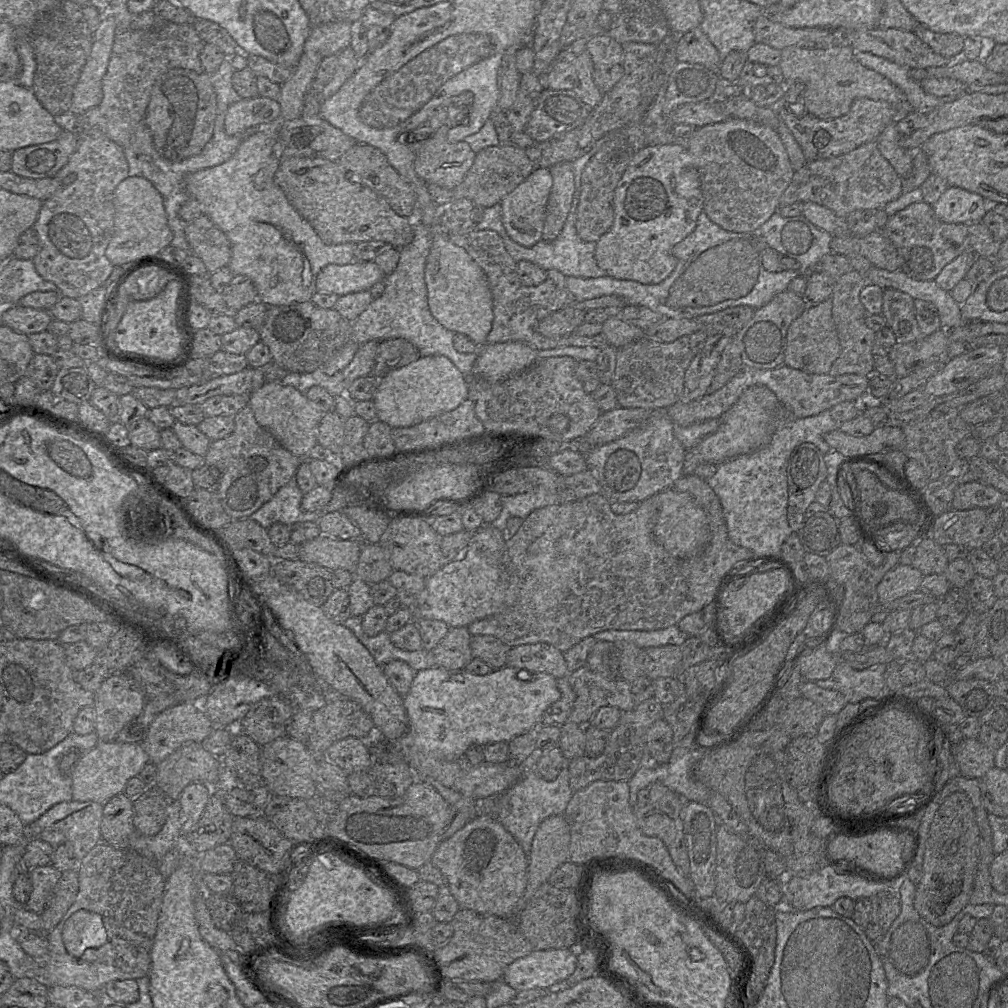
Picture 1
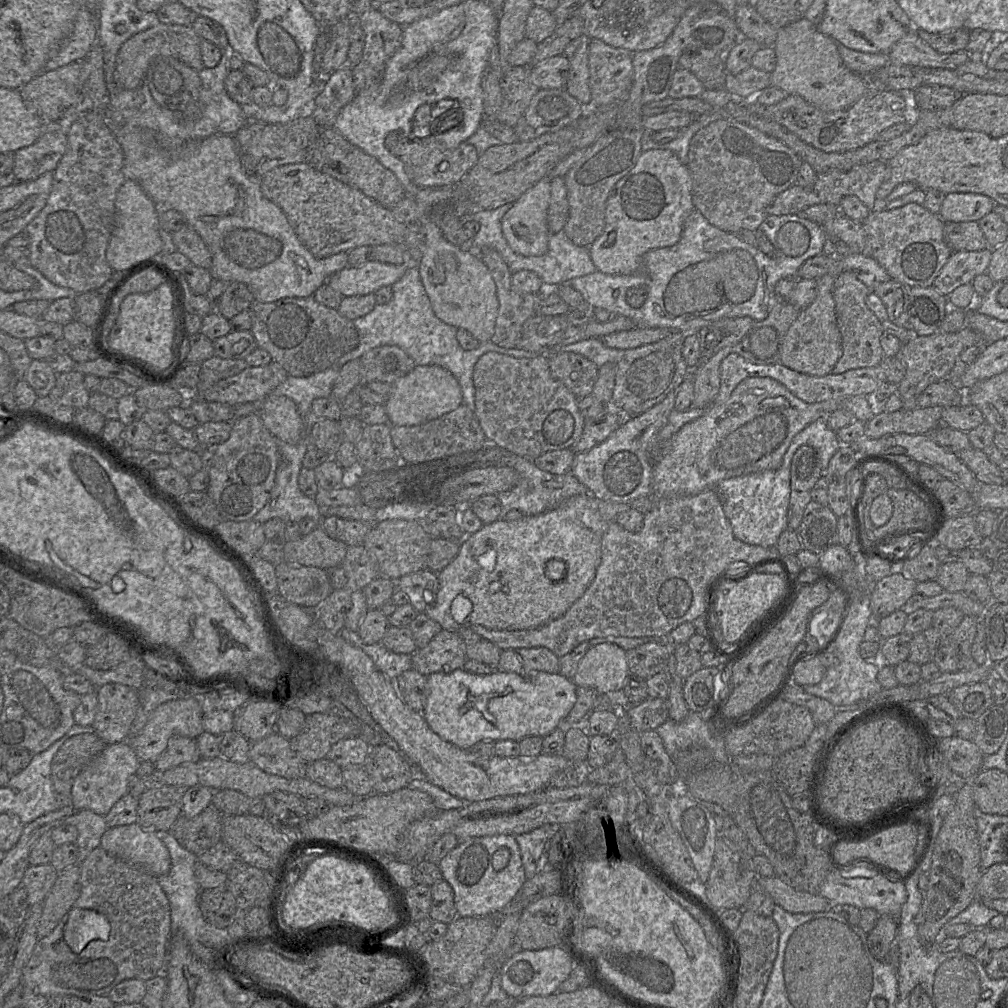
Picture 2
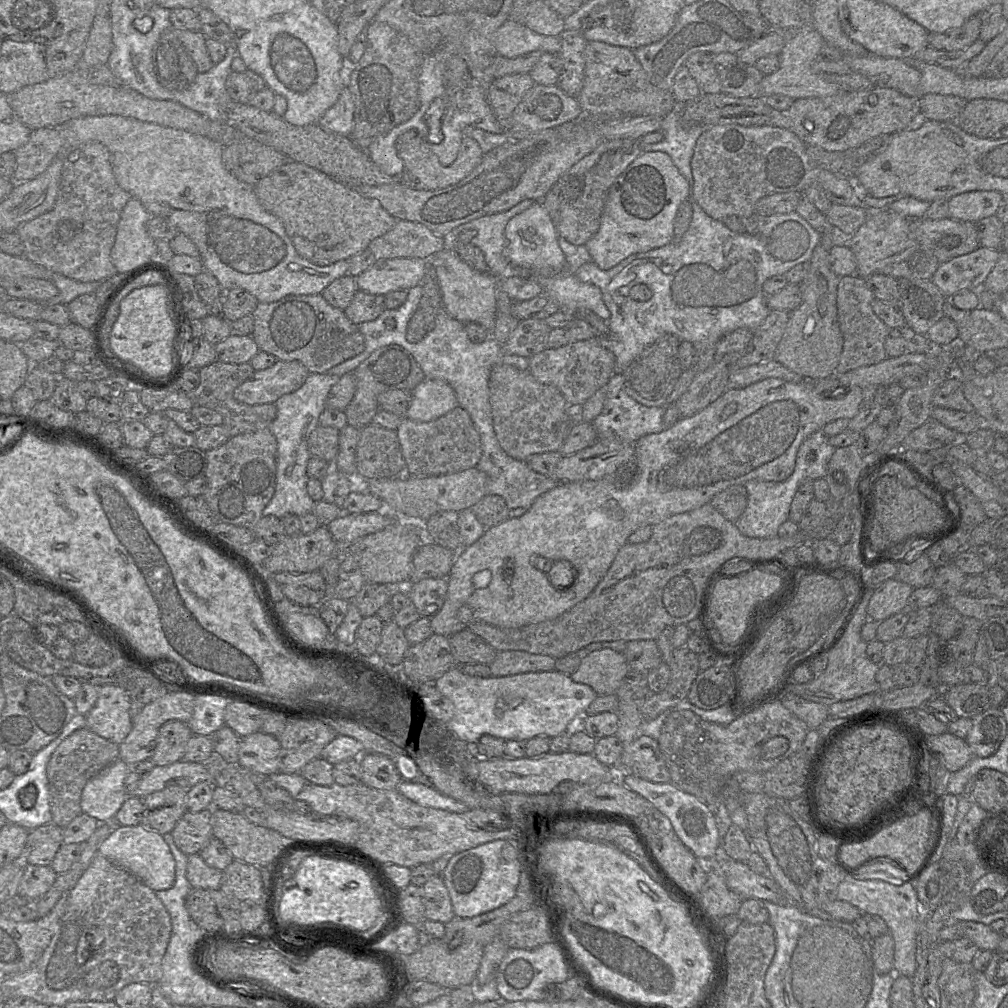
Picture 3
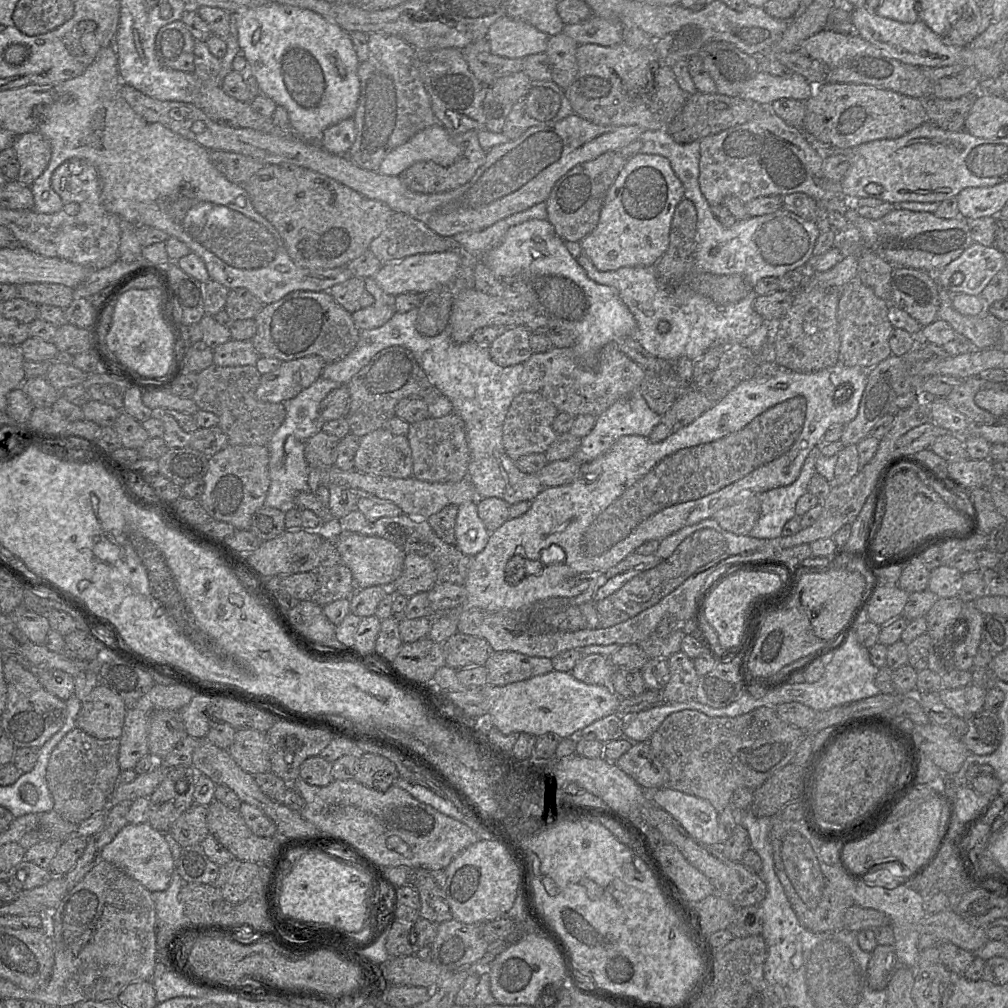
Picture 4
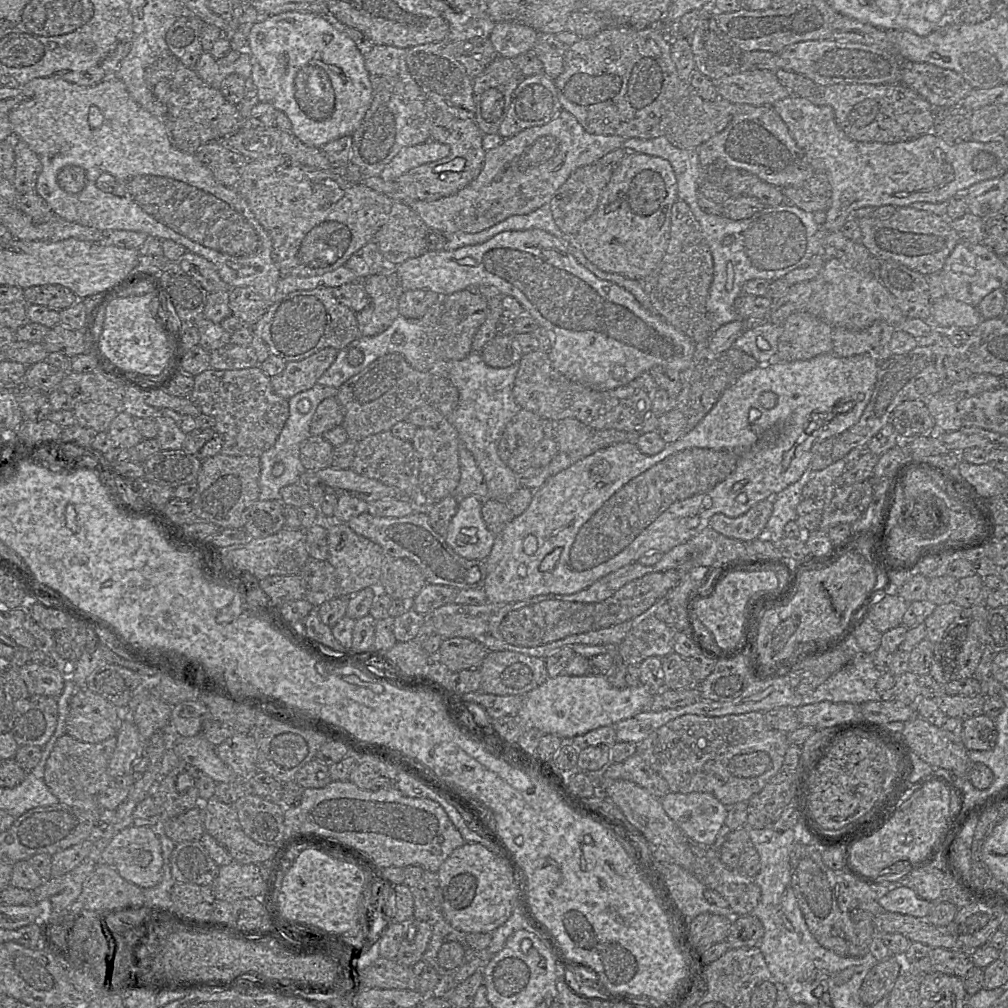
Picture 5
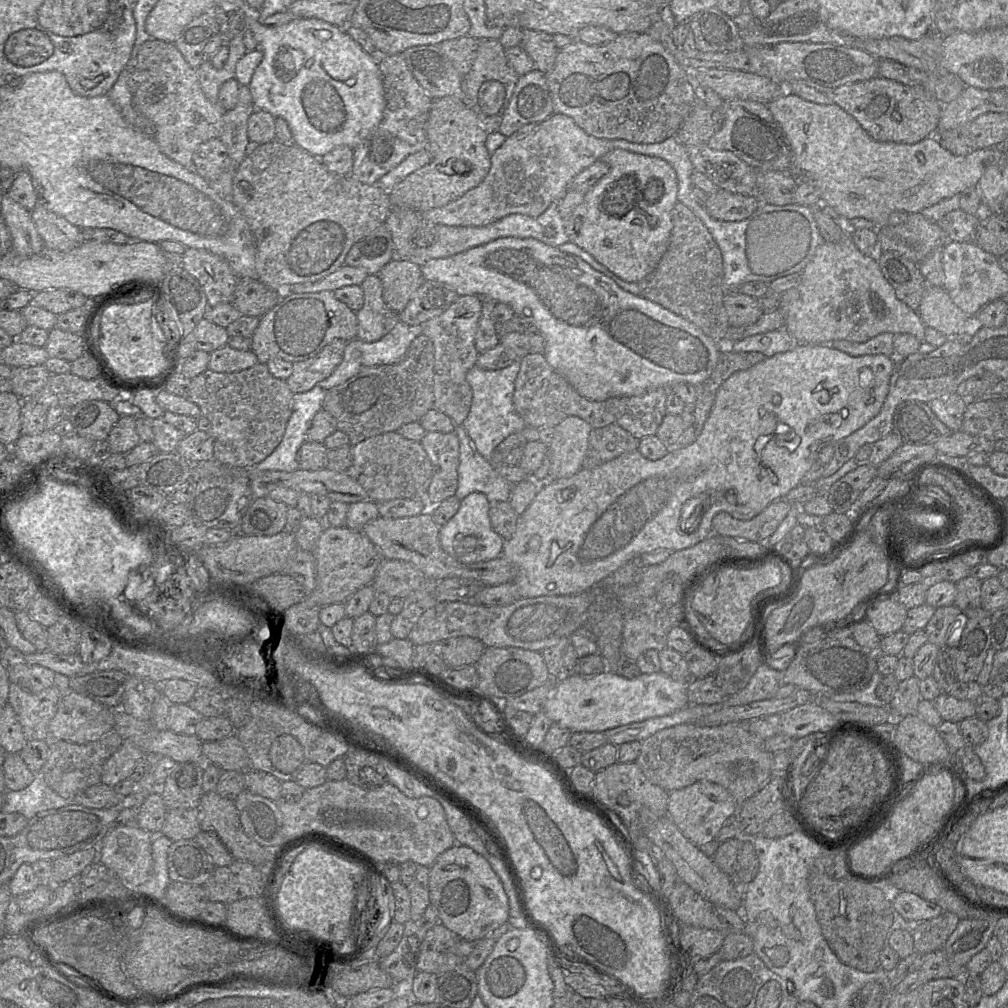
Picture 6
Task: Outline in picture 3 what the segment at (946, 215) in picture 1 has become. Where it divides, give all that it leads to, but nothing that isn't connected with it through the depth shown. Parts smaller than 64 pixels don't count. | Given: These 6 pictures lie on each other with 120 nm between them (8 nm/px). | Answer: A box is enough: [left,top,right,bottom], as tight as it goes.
[949,190,1003,223]

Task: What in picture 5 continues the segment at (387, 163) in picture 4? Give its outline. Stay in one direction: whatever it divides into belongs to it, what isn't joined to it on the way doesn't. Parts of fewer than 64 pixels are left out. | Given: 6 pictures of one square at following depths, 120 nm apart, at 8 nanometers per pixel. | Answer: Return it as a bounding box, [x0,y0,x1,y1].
[380,139,450,181]

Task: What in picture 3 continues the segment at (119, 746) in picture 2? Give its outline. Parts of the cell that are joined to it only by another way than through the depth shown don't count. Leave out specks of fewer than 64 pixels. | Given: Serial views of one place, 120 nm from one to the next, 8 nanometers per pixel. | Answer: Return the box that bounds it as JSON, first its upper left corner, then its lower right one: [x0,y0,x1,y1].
[82,759,130,823]

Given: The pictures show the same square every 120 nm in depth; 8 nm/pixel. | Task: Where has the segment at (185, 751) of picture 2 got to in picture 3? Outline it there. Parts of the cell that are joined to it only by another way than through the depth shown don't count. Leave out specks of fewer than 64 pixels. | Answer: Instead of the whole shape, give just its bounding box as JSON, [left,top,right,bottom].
[151,720,192,766]

